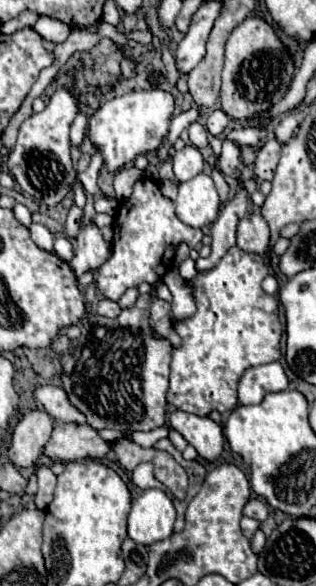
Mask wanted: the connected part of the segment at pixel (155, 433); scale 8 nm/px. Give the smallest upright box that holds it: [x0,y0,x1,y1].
[129,426,169,448]

